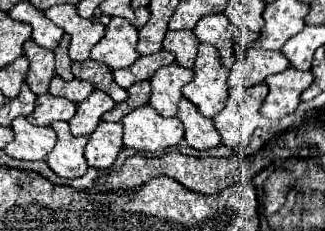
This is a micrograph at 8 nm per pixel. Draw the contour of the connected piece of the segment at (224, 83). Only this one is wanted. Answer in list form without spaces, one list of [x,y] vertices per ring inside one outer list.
[[[201,43],[197,61],[193,65],[195,79],[183,87],[183,95],[191,99],[191,103],[205,115],[215,117],[229,98],[229,89],[235,89],[235,93],[245,91],[249,87],[231,87],[231,67],[223,67],[219,61],[219,53],[213,45]]]

